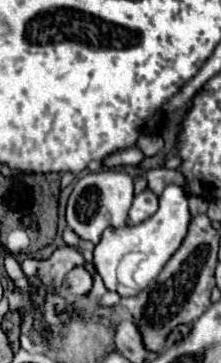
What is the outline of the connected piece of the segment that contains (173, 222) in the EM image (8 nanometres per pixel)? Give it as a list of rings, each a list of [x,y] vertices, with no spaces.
[[[167,185],[165,191],[161,193],[159,197],[159,209],[153,217],[149,217],[147,221],[135,225],[135,227],[121,227],[121,229],[107,229],[103,233],[103,239],[99,241],[99,245],[95,247],[93,255],[95,255],[95,267],[99,271],[99,275],[103,277],[103,283],[107,289],[111,291],[117,291],[121,293],[123,297],[127,295],[135,295],[137,291],[135,289],[129,289],[129,287],[123,287],[119,281],[117,281],[117,265],[119,261],[127,255],[127,253],[133,253],[133,251],[139,251],[139,253],[147,253],[149,259],[155,261],[157,269],[161,271],[163,265],[169,261],[169,257],[179,249],[181,241],[185,239],[187,235],[187,227],[191,223],[191,213],[189,213],[189,205],[187,205],[187,193],[183,191],[183,187],[177,187],[177,185]]]

